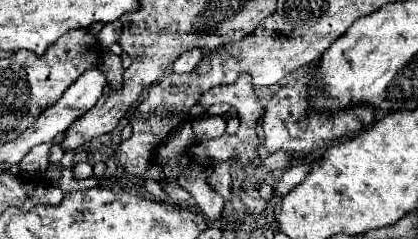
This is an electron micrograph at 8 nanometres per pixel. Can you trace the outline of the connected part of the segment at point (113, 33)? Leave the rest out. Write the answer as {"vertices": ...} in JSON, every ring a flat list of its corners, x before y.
{"vertices":[[117,20,113,23,105,24,98,33,98,43,103,48,109,48,113,43,117,42,123,30,122,23]]}

